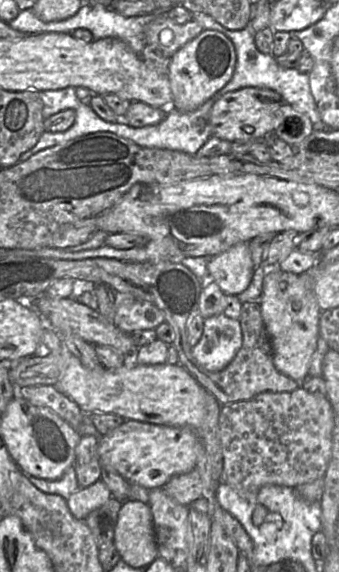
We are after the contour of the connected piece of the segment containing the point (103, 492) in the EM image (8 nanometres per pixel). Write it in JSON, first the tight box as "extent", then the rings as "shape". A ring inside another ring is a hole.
{"extent":[67,480,111,520],"shape":[[[102,480],[87,487],[80,487],[70,495],[67,505],[78,520],[85,520],[88,514],[99,508],[111,497],[111,493]]]}

